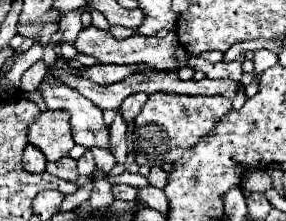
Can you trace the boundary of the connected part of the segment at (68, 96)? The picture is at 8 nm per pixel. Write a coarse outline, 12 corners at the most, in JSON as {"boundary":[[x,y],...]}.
{"boundary":[[41,83],[47,109],[71,113],[73,139],[109,151],[97,105],[63,83]]}

